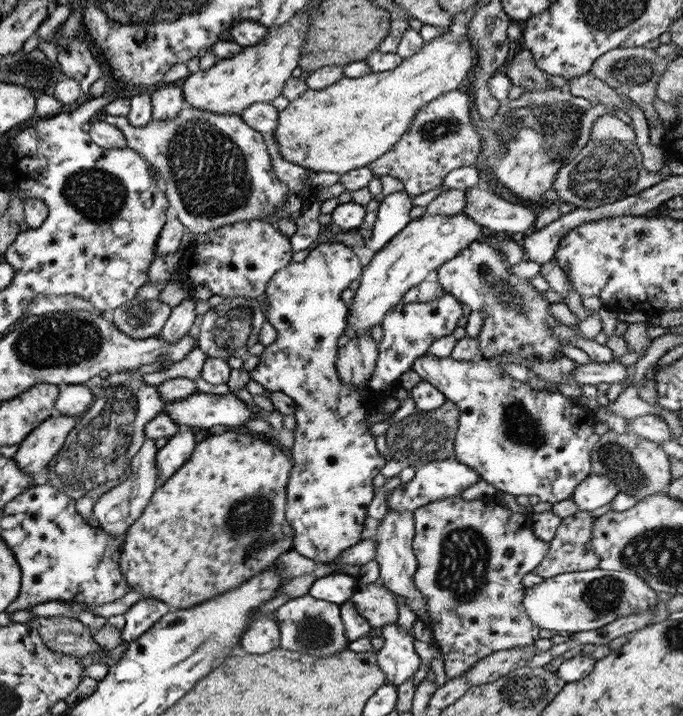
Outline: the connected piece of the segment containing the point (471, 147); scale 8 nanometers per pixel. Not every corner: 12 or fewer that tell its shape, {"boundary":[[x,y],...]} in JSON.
{"boundary":[[442,93],[367,167],[412,198],[483,148],[473,99]]}

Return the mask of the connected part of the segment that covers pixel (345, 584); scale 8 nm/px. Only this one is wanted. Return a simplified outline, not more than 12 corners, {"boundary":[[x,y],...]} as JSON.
{"boundary":[[330,573],[317,578],[308,594],[342,605],[358,589],[358,577]]}

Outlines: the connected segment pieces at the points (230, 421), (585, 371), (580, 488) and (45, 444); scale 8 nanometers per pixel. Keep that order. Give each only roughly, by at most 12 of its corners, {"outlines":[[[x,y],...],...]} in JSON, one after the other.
{"outlines":[[[196,391],[165,403],[182,429],[243,429],[252,409],[232,394]],[[617,358],[577,365],[571,372],[580,385],[616,384],[630,367]],[[590,474],[571,499],[591,512],[612,502],[619,491],[614,479]],[[78,417],[41,422],[13,456],[38,476],[58,454]]]}

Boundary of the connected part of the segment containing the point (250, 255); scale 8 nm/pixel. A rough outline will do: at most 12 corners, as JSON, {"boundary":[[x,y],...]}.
{"boundary":[[250,220],[197,234],[178,277],[258,299],[293,262],[289,237]]}

